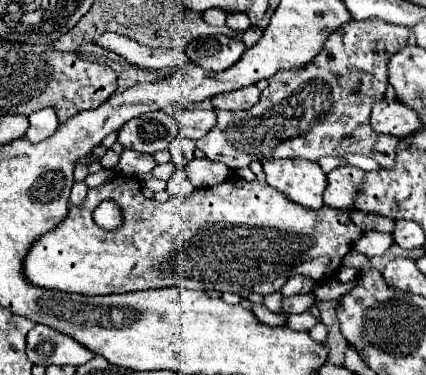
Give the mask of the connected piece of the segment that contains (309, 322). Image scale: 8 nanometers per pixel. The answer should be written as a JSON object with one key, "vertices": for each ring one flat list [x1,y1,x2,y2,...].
{"vertices":[[303,312,303,314,289,314,287,316,287,326,291,330,297,330,297,332,307,332,309,328,313,328,319,320,313,318,309,312]]}

